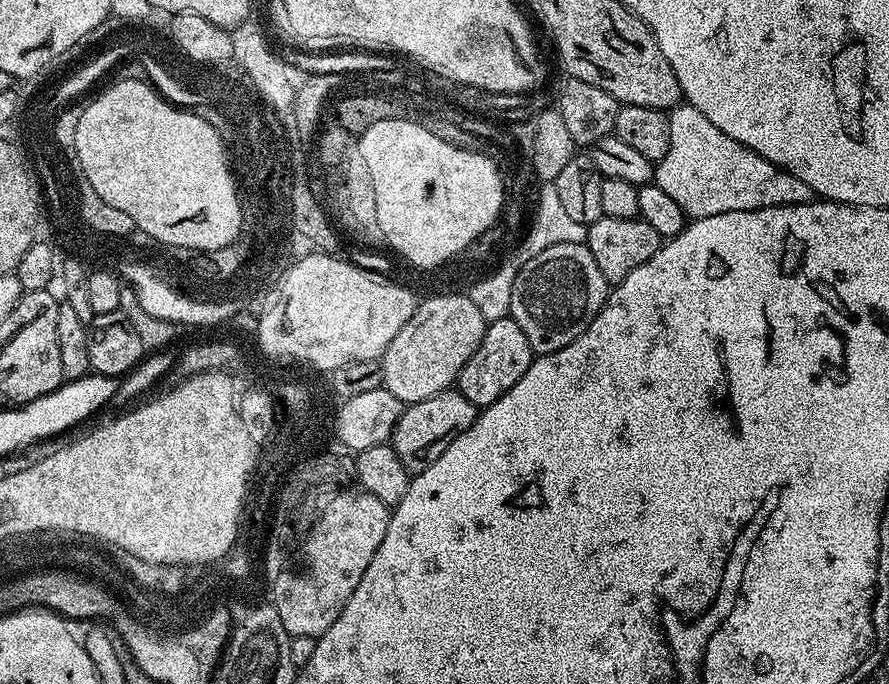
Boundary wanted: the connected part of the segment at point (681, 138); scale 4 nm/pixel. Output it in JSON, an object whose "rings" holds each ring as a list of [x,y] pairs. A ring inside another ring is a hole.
{"rings":[[[677,104],[668,112],[668,121],[670,150],[655,165],[654,182],[682,206],[685,217],[701,220],[734,210],[807,204],[813,199],[810,186],[802,178],[794,178],[794,174],[742,146],[742,142],[734,142],[730,134],[722,134],[694,105]]]}

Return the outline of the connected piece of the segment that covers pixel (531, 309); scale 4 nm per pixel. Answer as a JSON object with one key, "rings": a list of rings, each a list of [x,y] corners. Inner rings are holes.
{"rings":[[[587,243],[550,246],[550,250],[542,250],[518,270],[514,290],[510,290],[510,315],[530,338],[533,353],[557,352],[590,326],[609,291],[610,285],[602,278]]]}

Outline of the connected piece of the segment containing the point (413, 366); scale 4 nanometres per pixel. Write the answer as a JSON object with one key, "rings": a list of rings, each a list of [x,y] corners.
{"rings":[[[432,294],[429,300],[421,299],[416,306],[416,313],[394,334],[394,342],[385,350],[384,355],[380,357],[380,369],[384,379],[383,388],[390,390],[394,398],[398,398],[401,405],[407,406],[417,404],[426,398],[434,398],[434,394],[447,392],[455,385],[462,366],[470,362],[470,354],[478,350],[478,346],[484,337],[486,321],[482,318],[482,310],[474,306],[474,302],[466,294],[460,296],[438,296],[442,294]]]}

